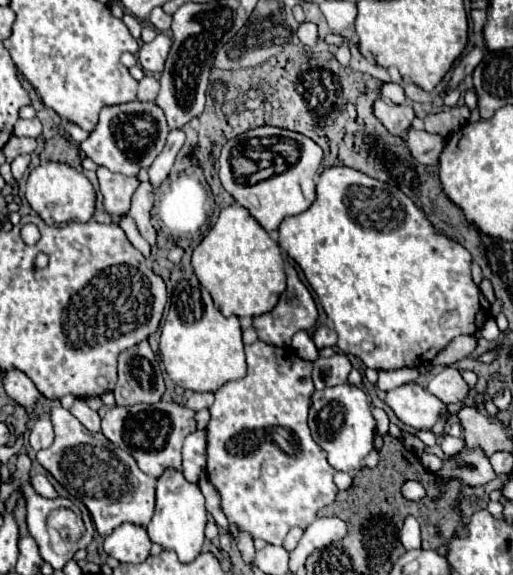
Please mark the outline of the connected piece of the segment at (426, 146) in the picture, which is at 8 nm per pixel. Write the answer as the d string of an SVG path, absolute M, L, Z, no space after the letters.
M407 130L407 146L411 150L411 156L427 166L435 166L439 160L439 154L443 150L443 136L439 134L429 134L425 130Z

